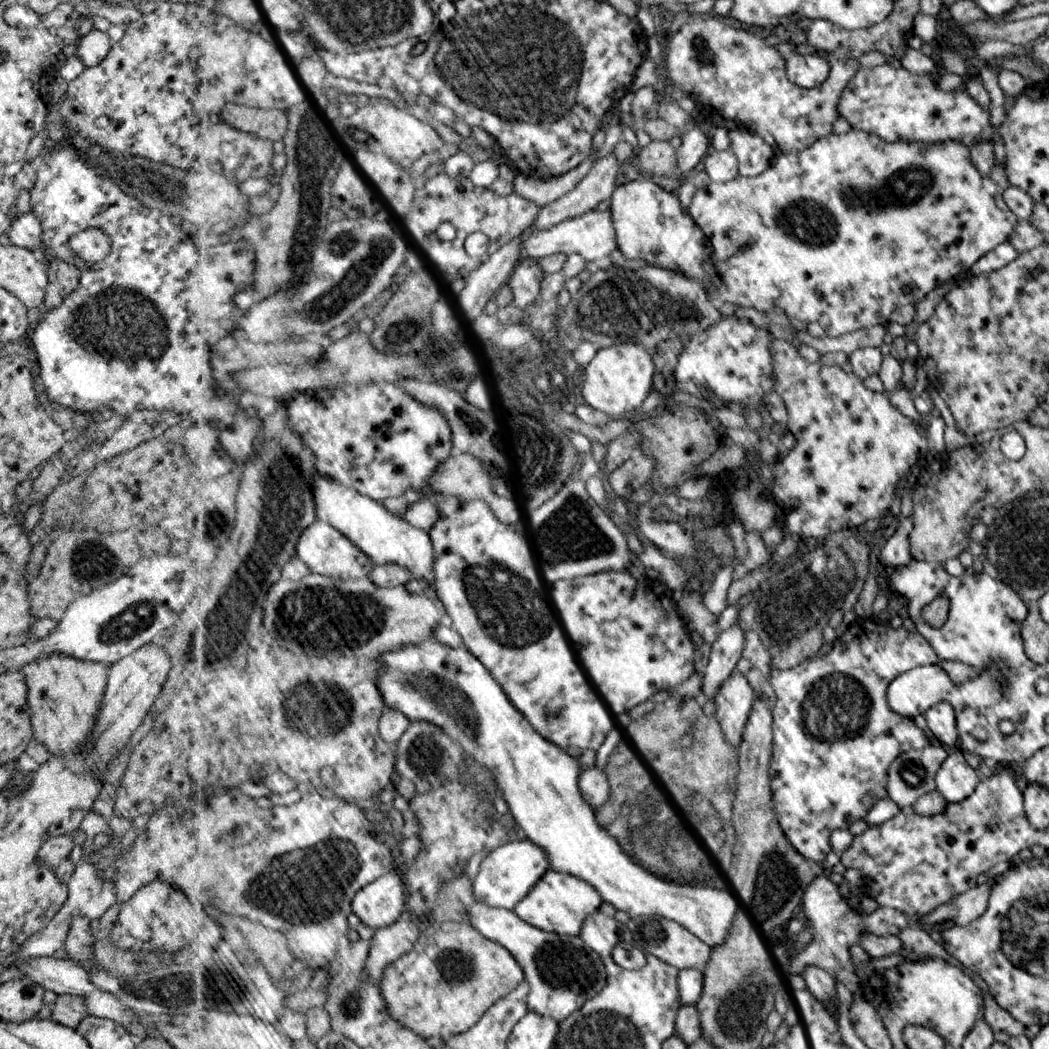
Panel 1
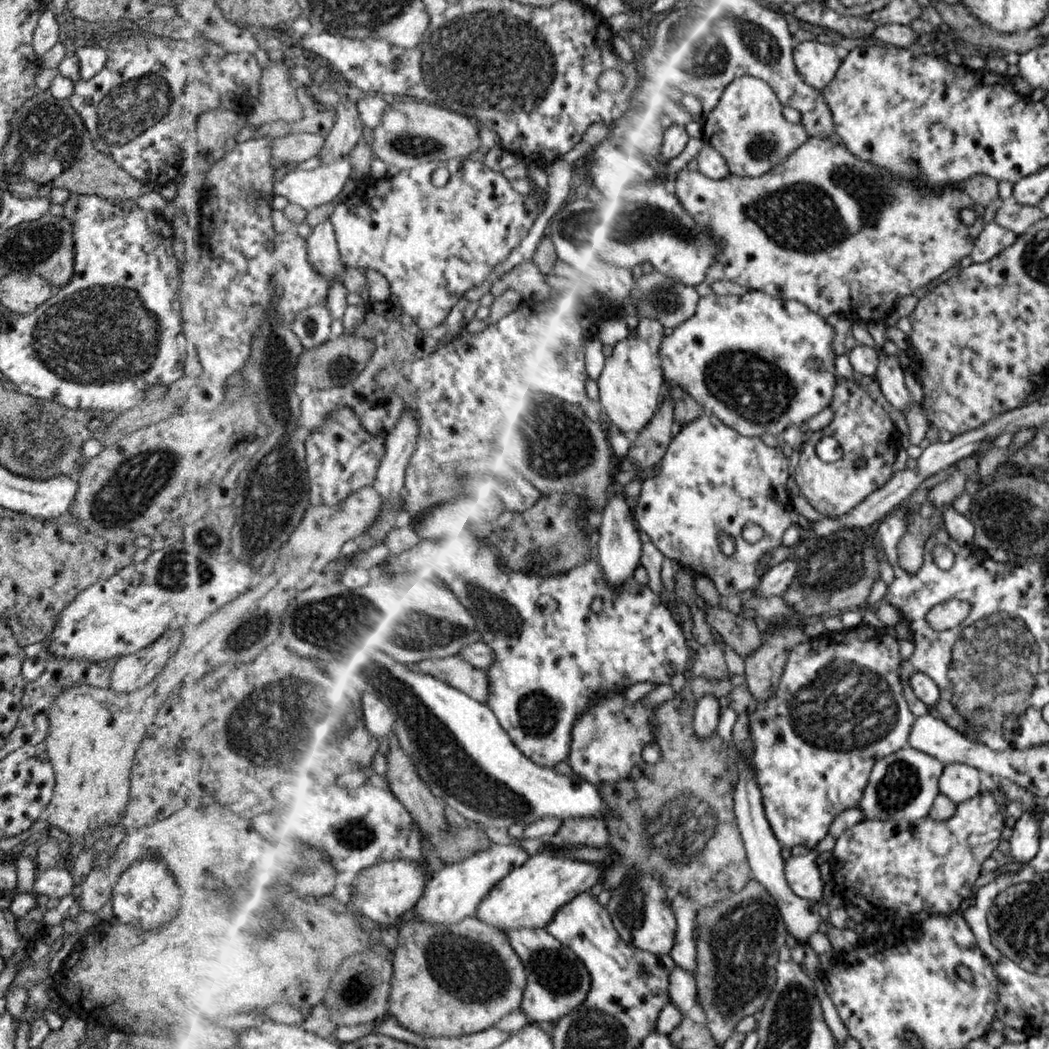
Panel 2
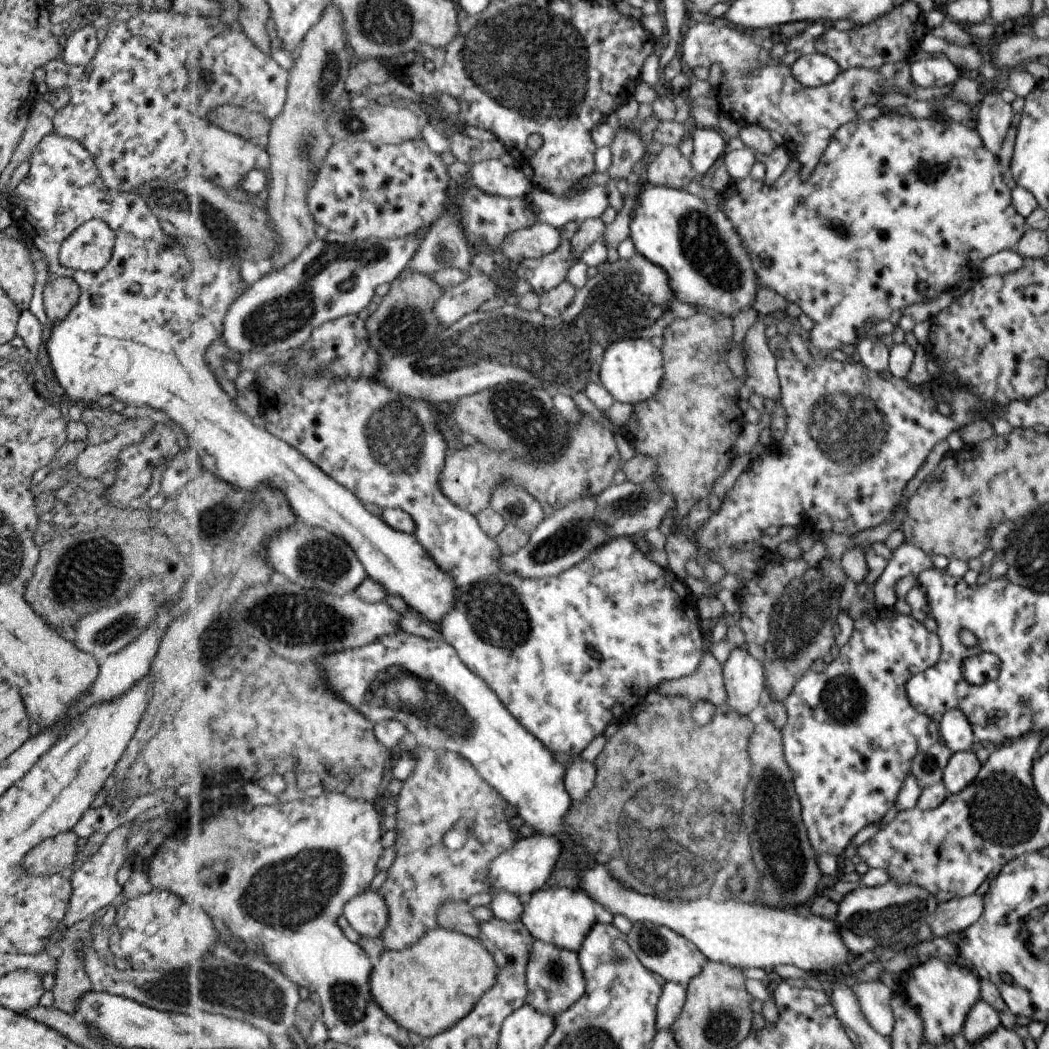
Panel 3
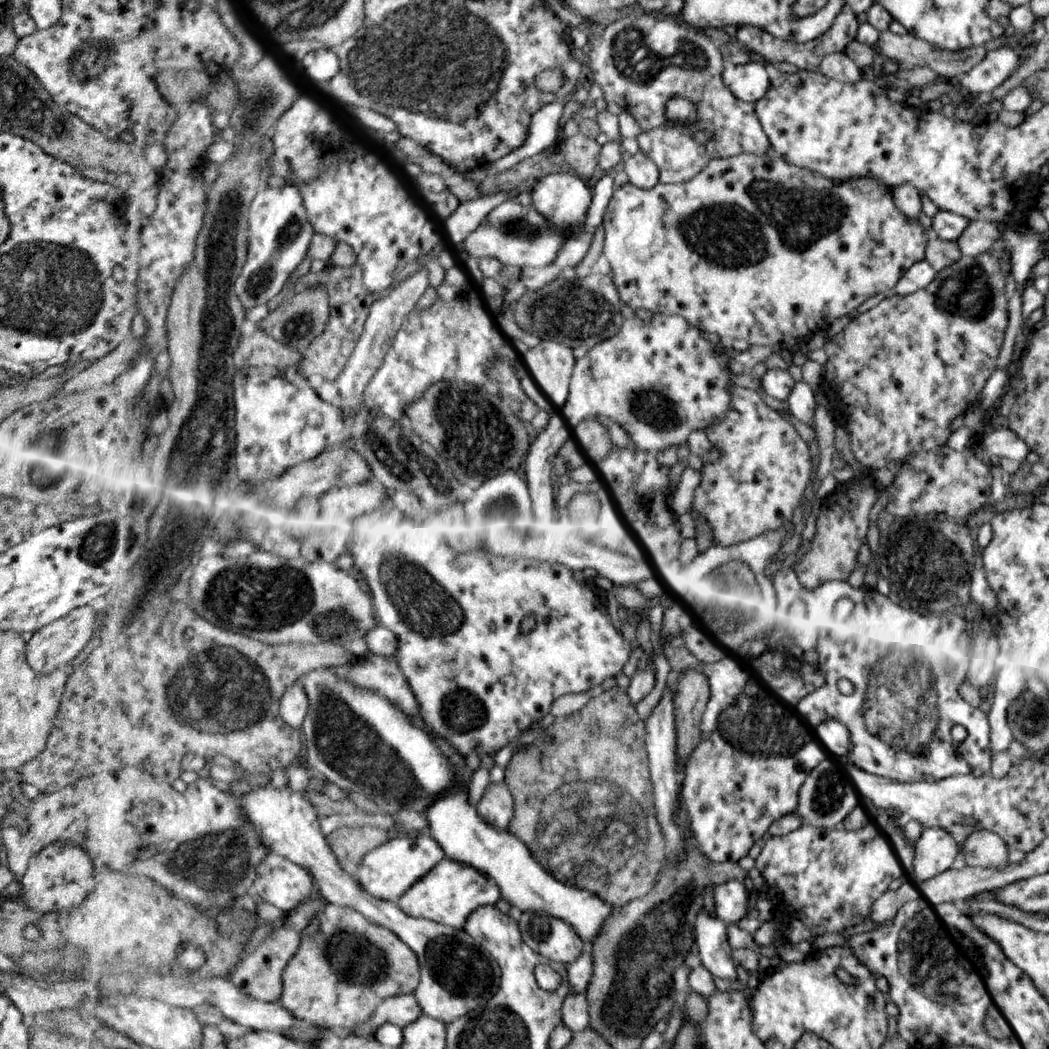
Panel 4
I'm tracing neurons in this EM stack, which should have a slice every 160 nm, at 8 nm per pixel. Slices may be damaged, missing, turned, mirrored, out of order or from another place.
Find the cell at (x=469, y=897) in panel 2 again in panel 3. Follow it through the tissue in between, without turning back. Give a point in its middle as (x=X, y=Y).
(x=528, y=868)

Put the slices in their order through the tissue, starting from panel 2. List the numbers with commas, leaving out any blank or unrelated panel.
2, 4, 1, 3

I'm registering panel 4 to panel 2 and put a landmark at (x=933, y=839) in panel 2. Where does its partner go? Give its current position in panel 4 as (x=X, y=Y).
(x=845, y=857)

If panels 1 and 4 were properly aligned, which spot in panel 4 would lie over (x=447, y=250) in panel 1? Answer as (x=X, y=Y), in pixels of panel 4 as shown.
(x=412, y=216)

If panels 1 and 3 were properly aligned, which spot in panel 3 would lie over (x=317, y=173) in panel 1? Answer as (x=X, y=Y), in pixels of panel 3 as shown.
(x=303, y=180)

